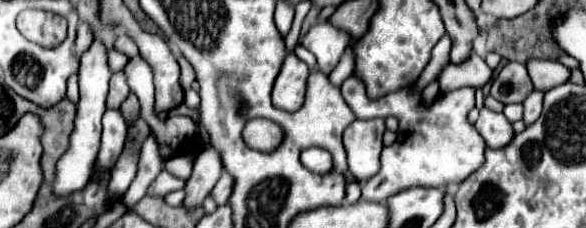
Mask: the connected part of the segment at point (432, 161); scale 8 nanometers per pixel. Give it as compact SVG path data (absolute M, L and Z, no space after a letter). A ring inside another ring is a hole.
M351 74L343 84L341 84L341 94L345 98L345 102L349 104L349 108L353 110L353 114L357 118L373 118L373 116L395 116L399 120L399 130L397 130L397 140L389 146L383 148L381 152L381 170L377 176L369 178L363 186L363 200L369 202L385 202L387 198L395 196L401 190L409 190L415 186L423 186L423 188L439 188L439 186L449 186L449 184L461 184L465 178L469 178L473 172L477 172L481 168L481 164L485 162L485 140L481 138L481 134L477 132L477 128L473 124L469 124L467 114L475 108L475 88L459 88L455 92L445 92L439 94L431 104L423 104L421 92L415 92L413 88L415 84L403 86L401 90L395 90L387 96L381 96L377 100L371 100L365 94L365 84L359 76Z

